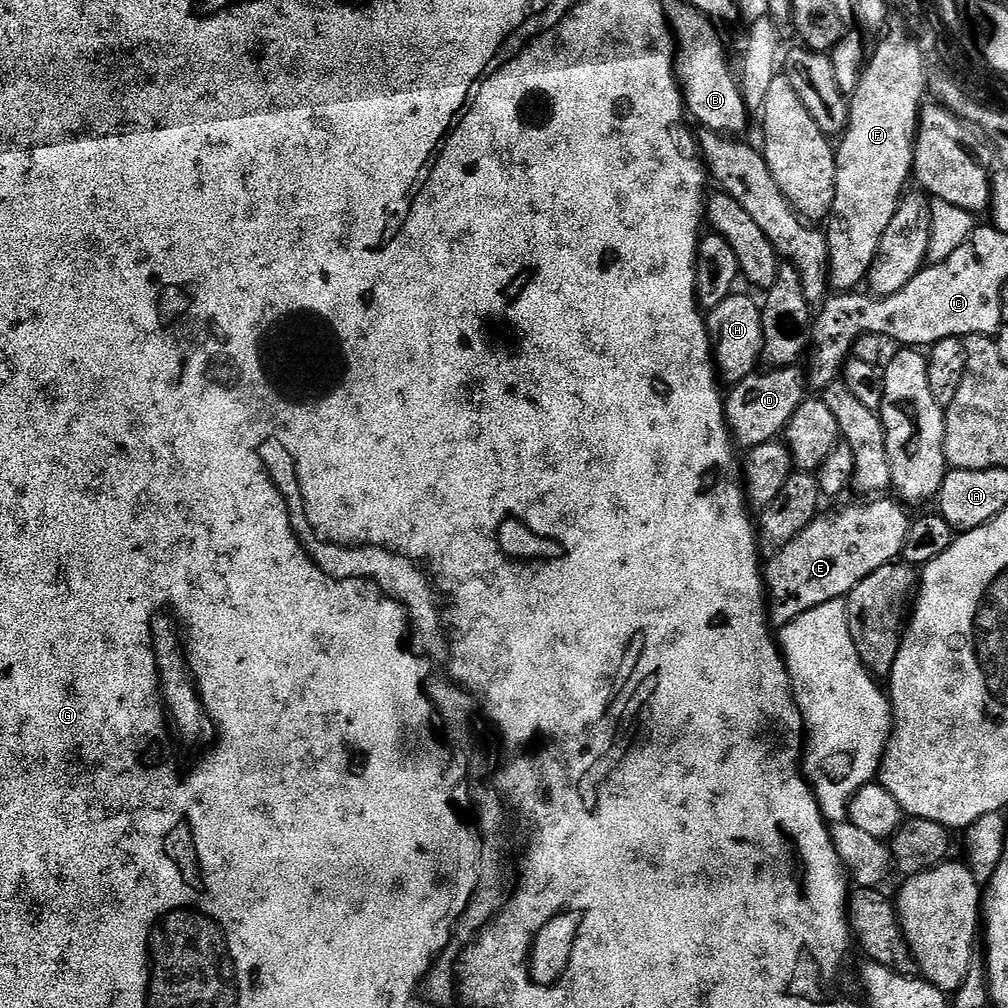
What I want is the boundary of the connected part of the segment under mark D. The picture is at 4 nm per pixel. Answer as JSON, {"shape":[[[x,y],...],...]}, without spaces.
{"shape":[[[769,367],[768,372],[757,370],[740,384],[731,385],[724,402],[724,417],[728,419],[728,430],[741,449],[762,446],[777,439],[787,428],[790,418],[807,397],[807,377],[803,369]]]}

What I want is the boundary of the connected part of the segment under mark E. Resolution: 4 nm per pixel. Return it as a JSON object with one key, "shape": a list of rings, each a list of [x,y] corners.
{"shape":[[[868,498],[865,499],[868,500],[865,504],[848,504],[837,512],[817,515],[797,537],[791,538],[786,546],[782,546],[782,550],[770,557],[762,575],[767,596],[766,612],[777,629],[786,627],[794,622],[794,618],[819,608],[826,602],[844,600],[852,593],[854,586],[862,582],[862,578],[901,559],[906,534],[912,528],[912,520],[907,512],[909,509],[899,499],[884,499],[888,498]]]}

